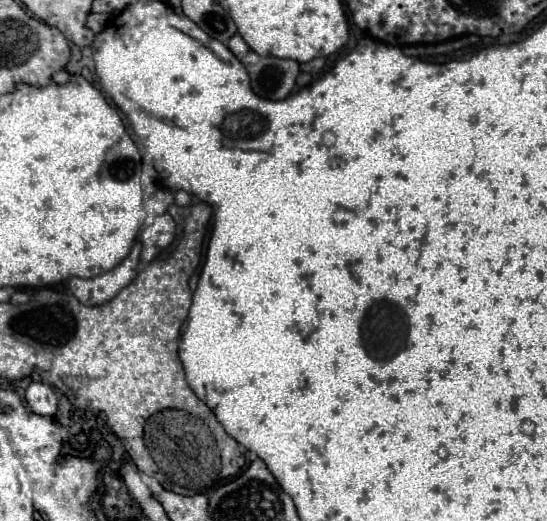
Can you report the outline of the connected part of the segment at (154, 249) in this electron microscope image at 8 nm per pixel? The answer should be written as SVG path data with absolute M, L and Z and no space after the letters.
M168 213L154 217L152 225L148 225L140 235L142 263L150 263L162 249L166 249L174 241L174 231L176 231L176 227L174 227L174 221Z

